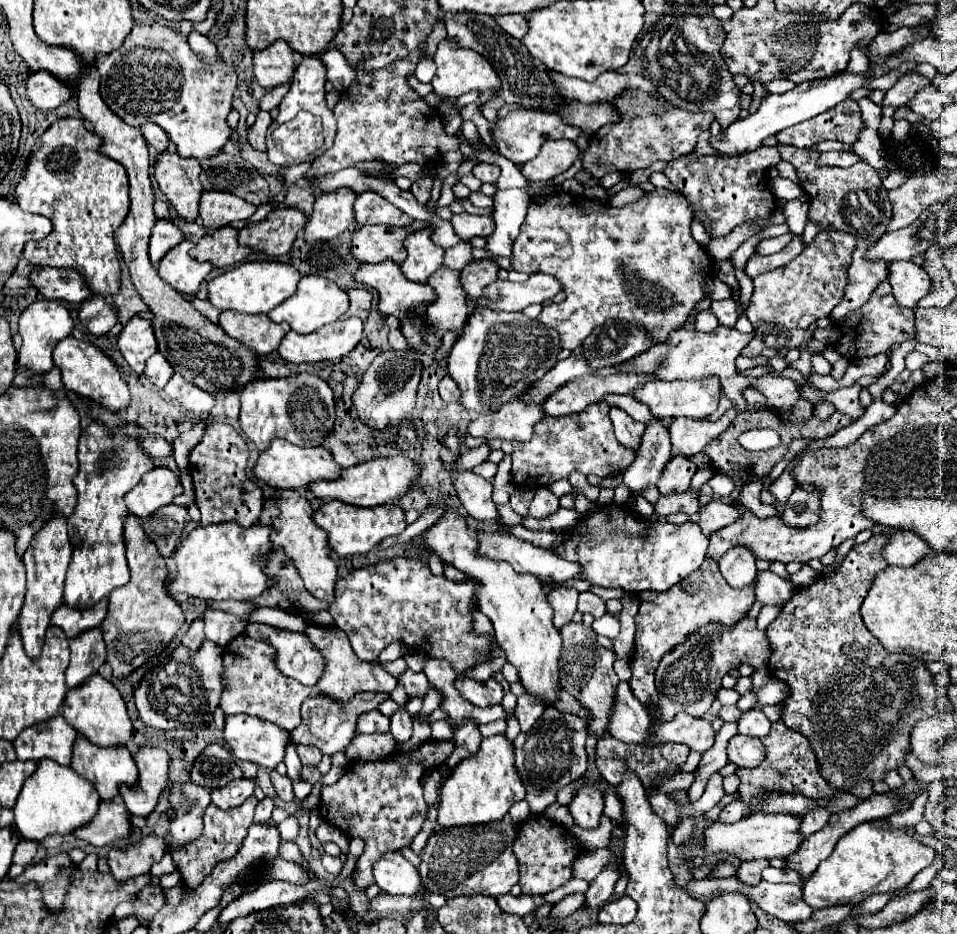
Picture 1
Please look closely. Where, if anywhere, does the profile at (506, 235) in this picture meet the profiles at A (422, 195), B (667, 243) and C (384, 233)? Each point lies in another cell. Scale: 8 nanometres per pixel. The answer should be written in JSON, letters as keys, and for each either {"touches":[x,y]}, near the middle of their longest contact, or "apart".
{"A":"apart","B":{"touches":[521,225]},"C":"apart"}

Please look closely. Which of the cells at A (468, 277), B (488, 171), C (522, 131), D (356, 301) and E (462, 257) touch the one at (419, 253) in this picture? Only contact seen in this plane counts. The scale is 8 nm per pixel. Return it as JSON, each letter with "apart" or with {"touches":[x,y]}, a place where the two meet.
{"A":"apart","B":"apart","C":"apart","D":"apart","E":{"touches":[443,256]}}

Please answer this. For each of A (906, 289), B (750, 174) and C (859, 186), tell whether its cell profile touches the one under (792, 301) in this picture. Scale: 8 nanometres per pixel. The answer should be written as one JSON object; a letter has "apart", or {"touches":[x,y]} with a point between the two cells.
{"A":"apart","B":"apart","C":{"touches":[840,230]}}

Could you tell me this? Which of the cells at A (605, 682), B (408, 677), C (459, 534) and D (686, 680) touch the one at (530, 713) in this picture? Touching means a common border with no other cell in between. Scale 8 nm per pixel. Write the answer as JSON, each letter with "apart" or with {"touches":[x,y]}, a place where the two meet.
{"A":"apart","B":"apart","C":{"touches":[536,699]},"D":"apart"}

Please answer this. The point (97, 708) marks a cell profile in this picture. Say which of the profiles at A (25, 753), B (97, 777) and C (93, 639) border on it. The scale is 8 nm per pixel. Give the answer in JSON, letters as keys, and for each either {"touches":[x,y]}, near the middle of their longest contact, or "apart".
{"A":{"touches":[69,723]},"B":{"touches":[101,746]},"C":{"touches":[84,681]}}

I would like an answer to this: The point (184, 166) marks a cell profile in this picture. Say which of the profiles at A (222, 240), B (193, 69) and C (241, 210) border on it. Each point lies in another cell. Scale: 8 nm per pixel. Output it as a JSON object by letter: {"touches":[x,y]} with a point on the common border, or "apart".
{"A":"apart","B":{"touches":[186,157]},"C":{"touches":[198,205]}}

